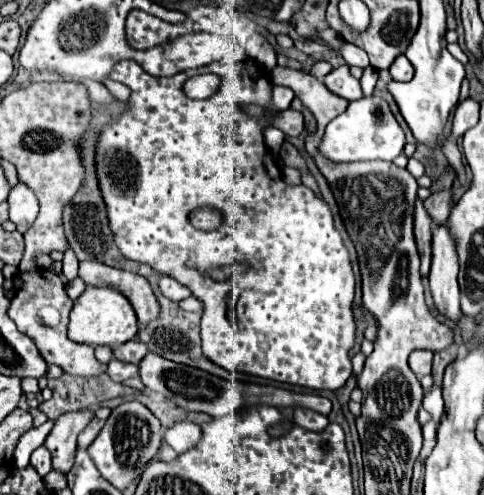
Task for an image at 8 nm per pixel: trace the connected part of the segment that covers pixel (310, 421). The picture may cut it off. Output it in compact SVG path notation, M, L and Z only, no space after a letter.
M295 408L295 418L293 422L305 430L311 430L311 432L323 432L329 424L327 416L323 414L317 414L313 410L307 410L307 408Z

